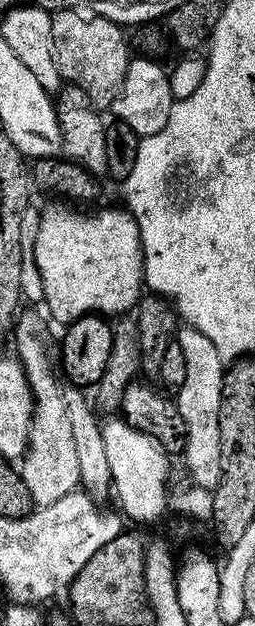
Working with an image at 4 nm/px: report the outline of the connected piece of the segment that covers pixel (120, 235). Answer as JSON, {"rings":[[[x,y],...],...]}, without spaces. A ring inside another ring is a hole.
{"rings":[[[71,204],[68,205],[44,205],[43,213],[41,215],[41,223],[38,231],[34,235],[36,241],[32,245],[32,257],[36,260],[35,272],[42,277],[44,284],[44,300],[43,304],[48,305],[48,309],[52,312],[52,317],[56,321],[64,321],[63,323],[71,323],[78,320],[79,317],[85,317],[87,313],[98,313],[101,315],[113,315],[112,313],[120,313],[116,315],[124,315],[124,313],[133,308],[136,302],[142,296],[142,290],[145,288],[144,284],[144,252],[142,251],[142,243],[140,242],[140,232],[138,231],[138,223],[132,218],[132,214],[128,212],[127,208],[119,207],[120,209],[104,209],[97,217],[83,217],[76,208]]]}

